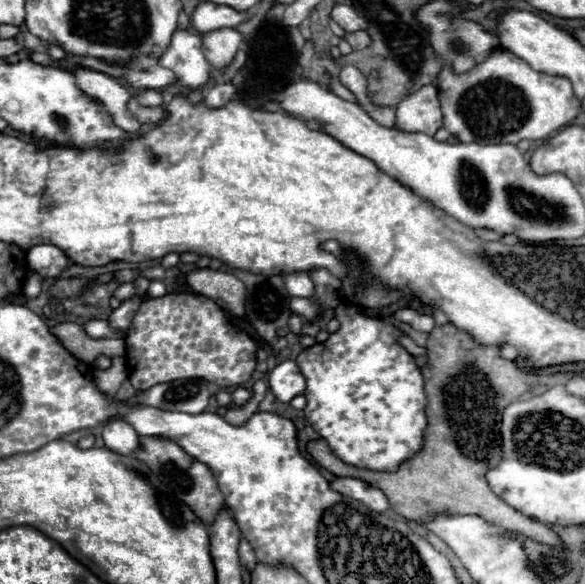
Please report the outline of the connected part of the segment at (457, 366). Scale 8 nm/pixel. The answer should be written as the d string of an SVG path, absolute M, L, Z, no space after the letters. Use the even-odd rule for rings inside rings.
M443 324L443 326L435 326L435 330L429 334L427 340L427 350L429 350L429 362L423 368L423 376L425 376L425 394L427 394L427 418L429 418L429 426L425 432L425 446L423 450L409 462L401 464L401 468L397 472L369 472L365 468L353 468L351 464L345 464L343 460L339 460L331 448L325 444L325 440L315 440L307 444L309 454L317 460L319 466L323 466L325 470L329 470L335 476L341 478L359 478L375 488L379 488L391 508L407 518L407 520L415 520L415 522L431 522L435 516L447 514L447 516L463 516L463 514L477 514L481 518L485 518L487 522L493 522L497 526L501 526L503 530L511 530L517 532L529 540L547 544L555 550L563 550L563 542L557 536L557 532L553 532L549 526L523 516L521 512L517 512L515 508L511 508L509 504L505 504L499 496L495 496L495 492L489 488L489 482L485 478L487 470L499 466L499 462L503 460L503 450L501 450L501 414L503 410L517 398L521 398L527 392L527 384L523 382L523 372L515 366L515 362L503 360L499 356L499 348L481 348L469 334L453 328L453 324Z

